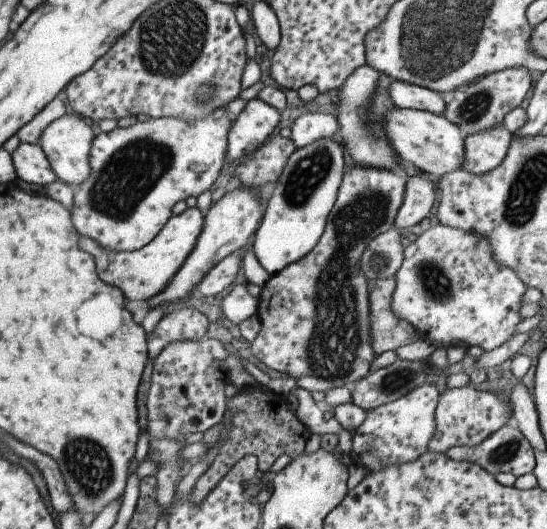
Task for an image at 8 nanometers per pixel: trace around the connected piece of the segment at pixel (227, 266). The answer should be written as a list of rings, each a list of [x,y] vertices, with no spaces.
[[[232,253],[221,259],[210,271],[206,272],[201,283],[193,290],[194,294],[214,296],[224,291],[226,287],[230,287],[240,269],[240,261],[238,253]]]

